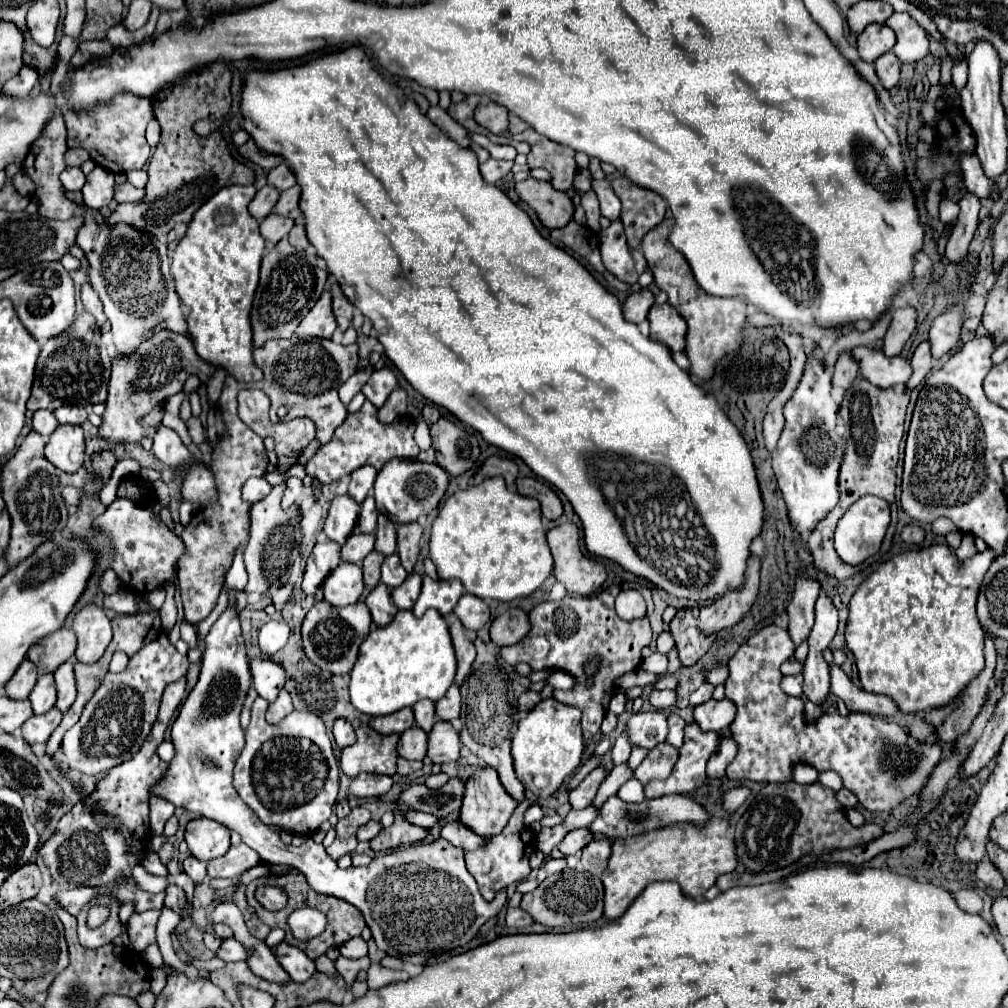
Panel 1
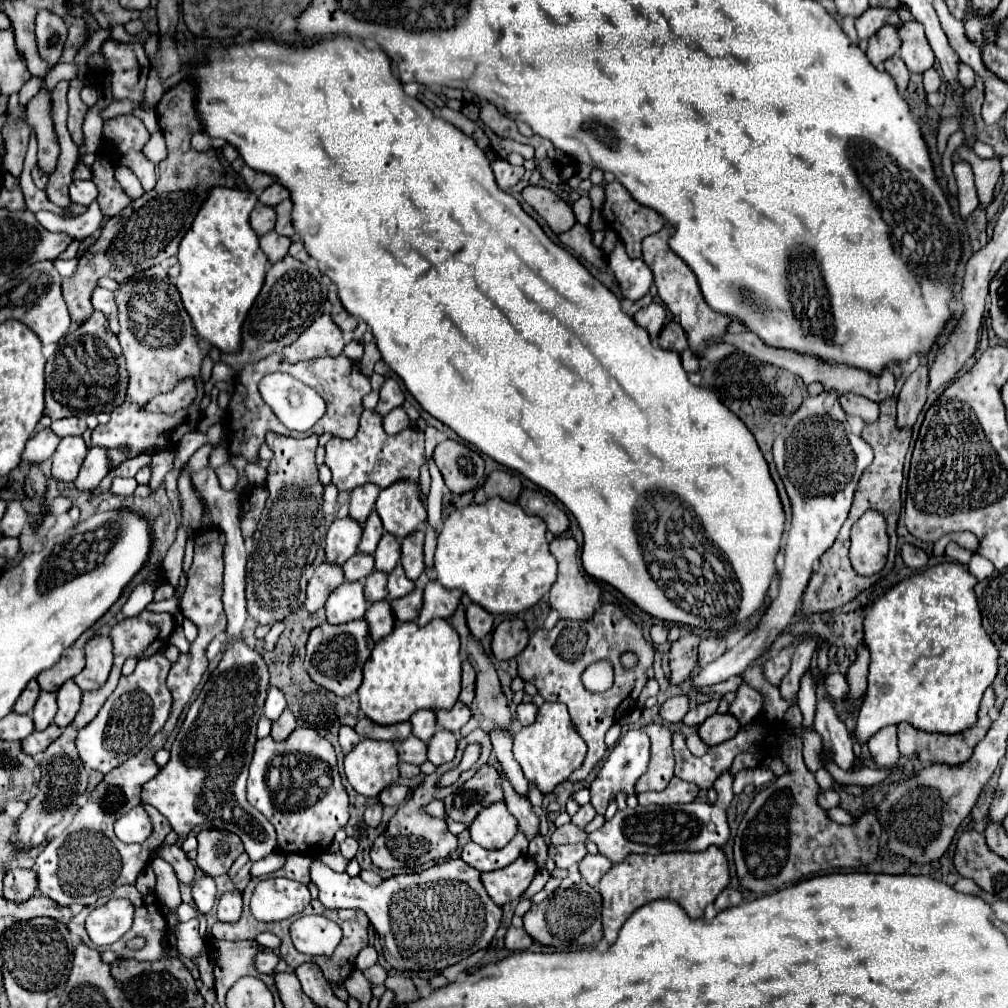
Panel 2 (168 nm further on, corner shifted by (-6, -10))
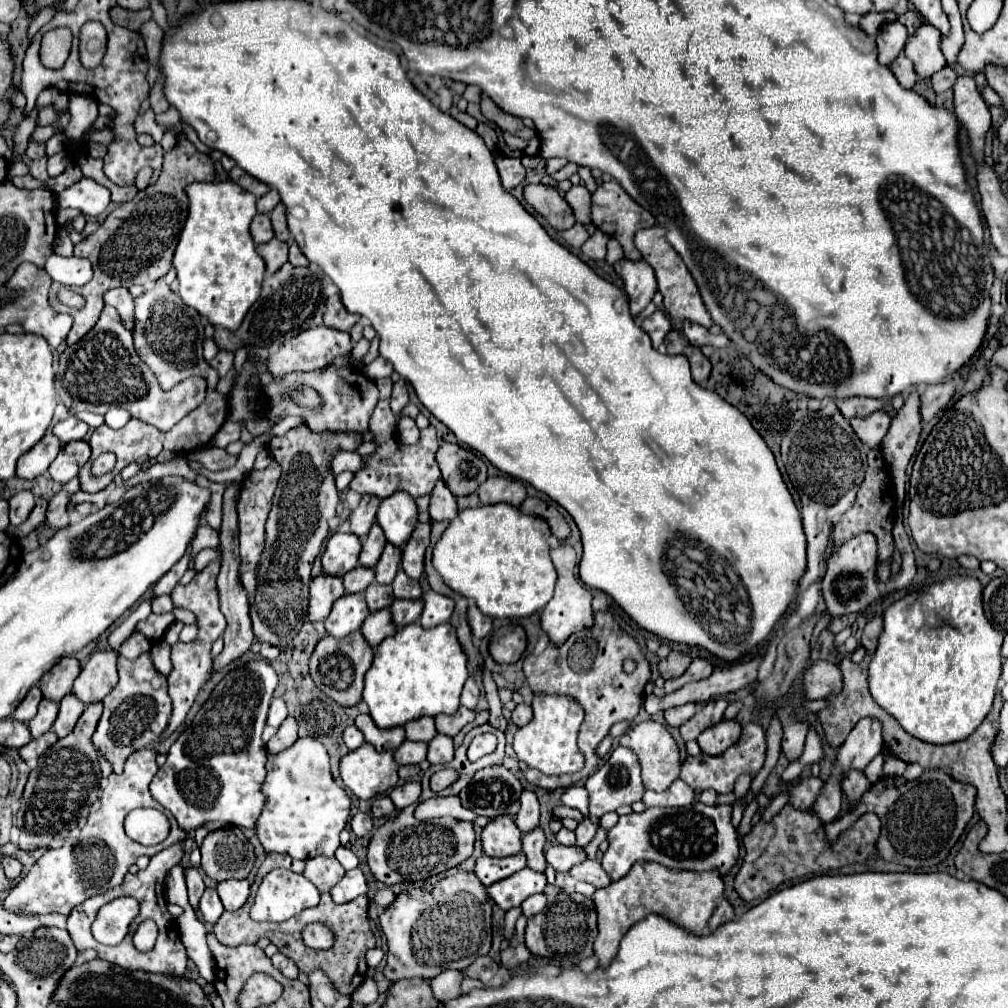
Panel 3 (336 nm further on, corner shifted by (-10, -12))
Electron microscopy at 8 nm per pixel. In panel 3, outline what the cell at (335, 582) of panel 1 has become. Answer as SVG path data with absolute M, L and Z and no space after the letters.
M346 593L334 603L330 615L326 617L326 631L334 637L346 637L352 631L358 631L368 615L370 611L362 593Z

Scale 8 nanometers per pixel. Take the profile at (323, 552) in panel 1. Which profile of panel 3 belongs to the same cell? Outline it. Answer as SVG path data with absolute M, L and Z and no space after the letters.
M318 575L310 583L310 605L308 615L310 621L324 621L338 597L344 595L344 585L340 577L334 575Z

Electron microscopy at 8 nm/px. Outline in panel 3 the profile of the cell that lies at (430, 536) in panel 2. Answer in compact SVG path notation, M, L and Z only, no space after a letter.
M438 479L430 501L430 521L452 521L456 515L456 497L450 493L446 483Z

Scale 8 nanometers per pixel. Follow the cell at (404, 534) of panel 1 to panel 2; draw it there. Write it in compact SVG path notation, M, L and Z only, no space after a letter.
M414 531L402 539L402 567L406 577L416 581L424 571L424 531Z

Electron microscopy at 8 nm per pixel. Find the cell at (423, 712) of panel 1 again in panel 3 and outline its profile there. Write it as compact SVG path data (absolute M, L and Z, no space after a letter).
M420 717L420 719L408 721L404 725L404 729L406 729L406 739L410 739L410 741L426 741L428 743L436 735L432 717Z

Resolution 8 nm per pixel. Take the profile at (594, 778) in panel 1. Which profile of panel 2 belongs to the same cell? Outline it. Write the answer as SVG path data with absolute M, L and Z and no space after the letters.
M584 805L584 807L580 807L578 809L578 813L572 817L572 823L576 825L576 827L580 827L580 829L584 829L592 819L596 817L596 811L594 811L594 807L590 807L590 805Z

